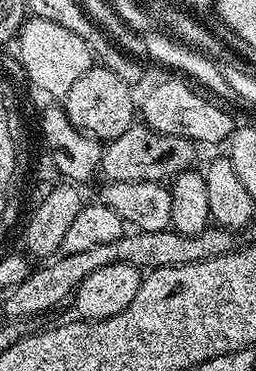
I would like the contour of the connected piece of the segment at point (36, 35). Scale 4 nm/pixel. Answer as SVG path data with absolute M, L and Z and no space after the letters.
M28 17L17 35L19 42L19 58L23 61L23 70L27 78L39 90L52 94L52 99L59 100L67 95L69 88L81 80L85 71L93 65L91 49L69 28L61 28L61 24L53 24L53 20L41 20Z

